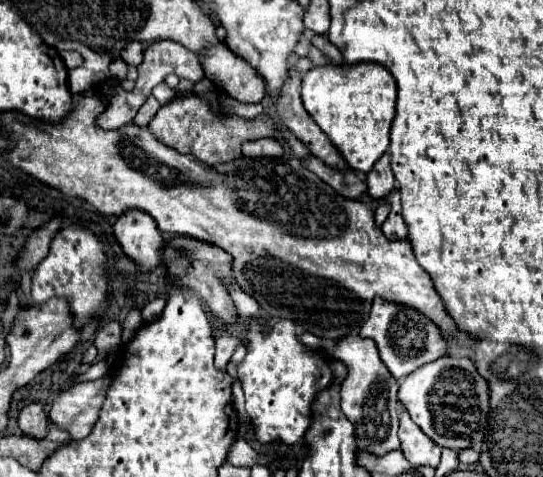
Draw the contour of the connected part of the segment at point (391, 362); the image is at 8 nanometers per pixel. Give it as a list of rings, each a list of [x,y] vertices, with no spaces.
[[[382,297],[374,299],[370,317],[360,327],[360,337],[370,337],[376,341],[384,365],[396,379],[404,379],[418,367],[430,361],[436,361],[446,353],[446,341],[440,337],[440,329],[436,329],[432,321],[428,321],[426,317],[420,317],[420,313],[408,307],[384,301]]]

